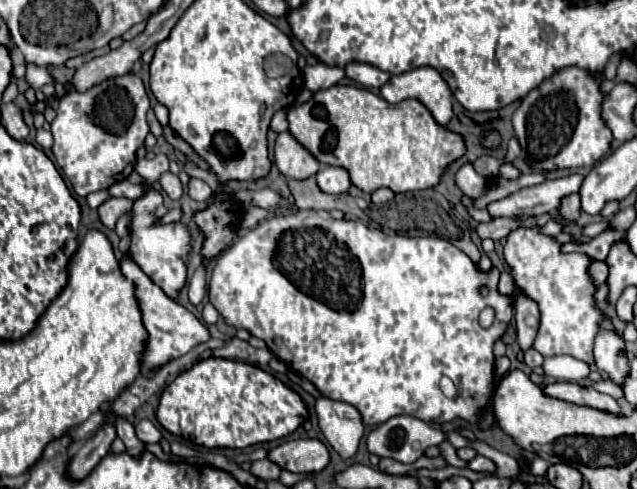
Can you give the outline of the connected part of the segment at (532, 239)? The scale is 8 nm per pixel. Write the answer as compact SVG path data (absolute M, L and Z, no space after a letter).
M518 227L506 237L504 261L508 263L514 285L520 293L536 301L540 309L540 329L532 347L542 353L542 357L572 355L592 365L594 339L602 329L600 323L608 321L606 311L594 301L596 285L588 271L594 259L584 253L562 253L560 247L562 243L544 235L542 227Z

